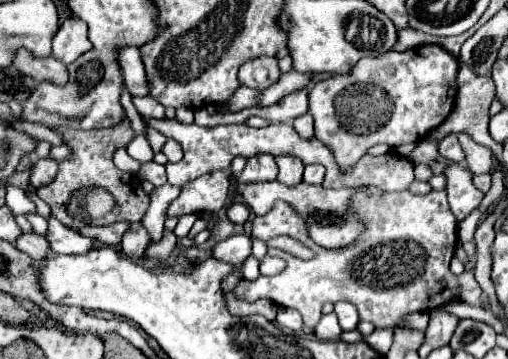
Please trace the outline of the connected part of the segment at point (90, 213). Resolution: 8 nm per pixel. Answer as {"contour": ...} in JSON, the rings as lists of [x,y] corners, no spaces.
{"contour":[[[125,117],[125,121],[121,121],[121,125],[115,125],[115,127],[105,127],[105,129],[89,129],[89,131],[83,131],[83,129],[67,129],[67,127],[59,127],[55,129],[61,137],[63,137],[63,143],[71,149],[71,157],[61,161],[59,163],[59,169],[57,169],[57,177],[51,185],[45,185],[39,189],[39,197],[51,207],[53,211],[53,217],[57,217],[63,225],[79,231],[83,225],[109,225],[109,223],[115,223],[115,221],[141,221],[147,207],[149,207],[149,195],[145,195],[143,187],[141,187],[141,181],[137,175],[129,175],[129,173],[123,173],[119,171],[115,165],[113,165],[113,153],[119,149],[119,147],[127,147],[135,133],[129,125],[129,119]]]}

